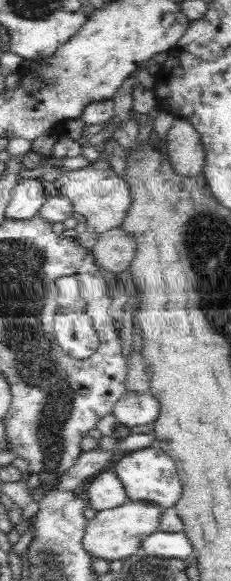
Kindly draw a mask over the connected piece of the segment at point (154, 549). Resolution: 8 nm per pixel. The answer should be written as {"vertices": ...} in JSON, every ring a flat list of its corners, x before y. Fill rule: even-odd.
{"vertices":[[159,529,154,535,144,539,142,550,148,555,185,559,194,555,192,542,184,532,170,533]]}

